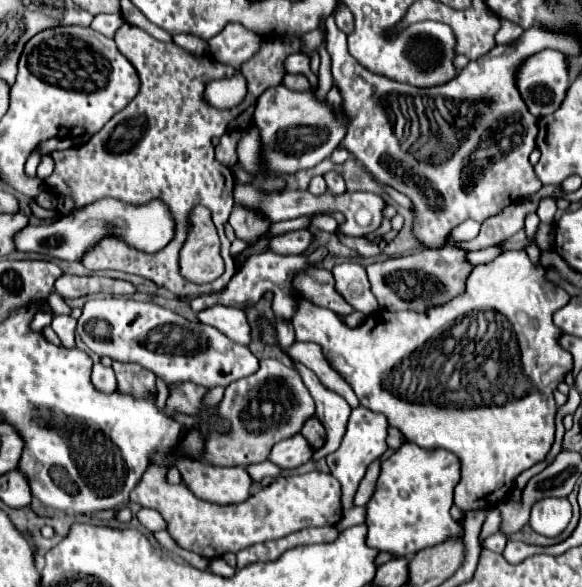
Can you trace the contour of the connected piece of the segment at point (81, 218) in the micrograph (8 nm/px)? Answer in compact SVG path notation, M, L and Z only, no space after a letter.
M103 198L93 204L81 206L71 214L53 220L51 224L39 224L39 226L29 224L25 232L17 234L17 250L39 252L67 262L81 262L85 252L95 248L107 236L119 238L127 246L139 252L155 254L163 250L165 244L169 244L169 240L173 240L173 234L175 234L175 218L165 202L151 200L147 204L127 204L115 198Z

